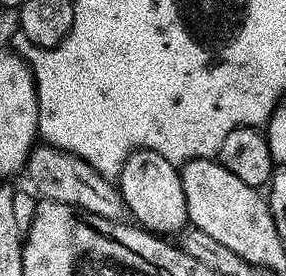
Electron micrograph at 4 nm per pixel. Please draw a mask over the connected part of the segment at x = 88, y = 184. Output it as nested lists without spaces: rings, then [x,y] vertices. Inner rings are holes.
[[[39,144],[29,154],[26,169],[27,175],[29,174],[42,193],[41,196],[48,201],[69,203],[113,221],[124,221],[128,217],[125,201],[116,185],[102,174],[95,172],[81,158],[48,144]]]

